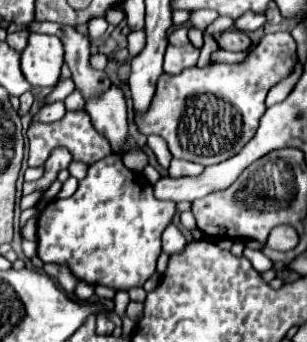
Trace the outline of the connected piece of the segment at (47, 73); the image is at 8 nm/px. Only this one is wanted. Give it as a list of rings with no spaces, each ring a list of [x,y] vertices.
[[[32,32],[22,52],[20,68],[32,86],[56,86],[64,64],[64,46],[60,38]]]

